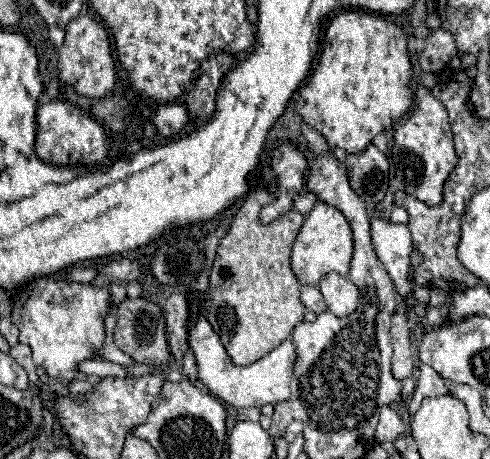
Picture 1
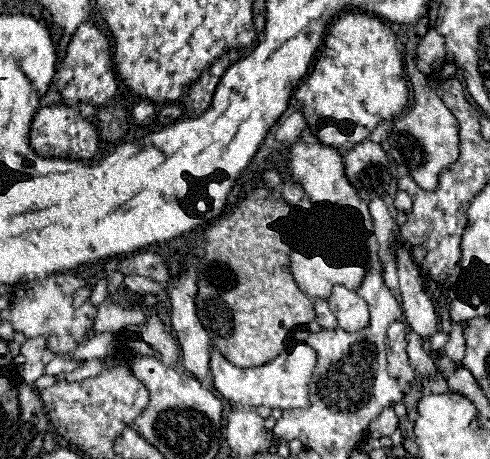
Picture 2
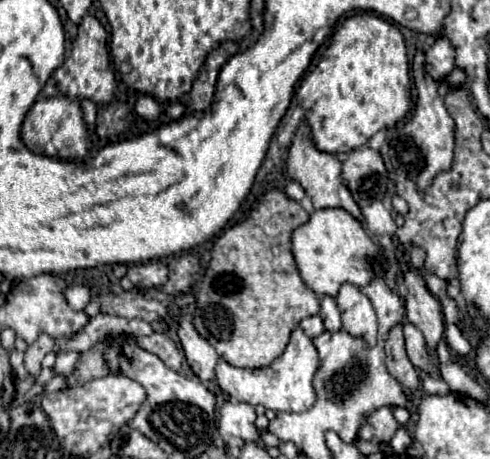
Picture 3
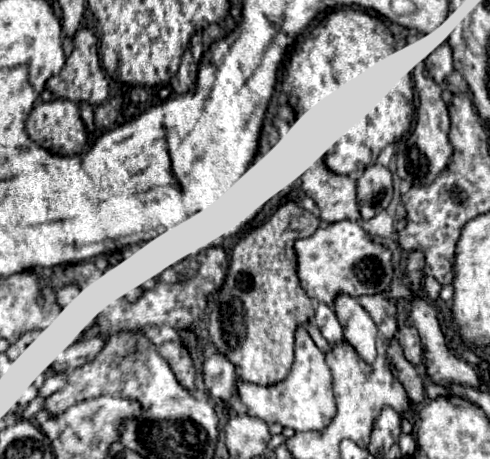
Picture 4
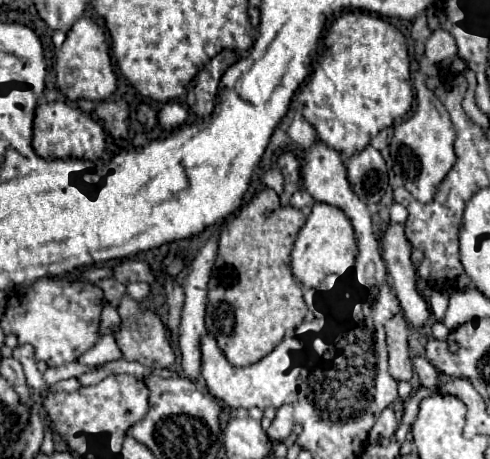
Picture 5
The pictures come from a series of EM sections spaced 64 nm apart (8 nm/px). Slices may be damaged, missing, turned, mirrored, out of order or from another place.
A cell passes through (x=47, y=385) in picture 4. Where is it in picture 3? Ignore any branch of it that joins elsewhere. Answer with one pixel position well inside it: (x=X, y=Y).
(x=65, y=363)

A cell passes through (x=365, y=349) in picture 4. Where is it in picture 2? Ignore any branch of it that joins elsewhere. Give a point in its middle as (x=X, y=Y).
(x=353, y=314)

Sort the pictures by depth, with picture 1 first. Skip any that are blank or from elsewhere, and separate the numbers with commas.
1, 5, 2, 3, 4

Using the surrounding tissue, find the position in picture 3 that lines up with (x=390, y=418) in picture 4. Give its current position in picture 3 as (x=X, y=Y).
(x=380, y=410)

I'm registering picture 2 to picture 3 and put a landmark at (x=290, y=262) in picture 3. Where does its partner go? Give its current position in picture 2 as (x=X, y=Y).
(x=285, y=264)

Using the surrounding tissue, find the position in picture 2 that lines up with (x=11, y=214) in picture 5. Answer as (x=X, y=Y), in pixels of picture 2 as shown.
(x=14, y=212)

